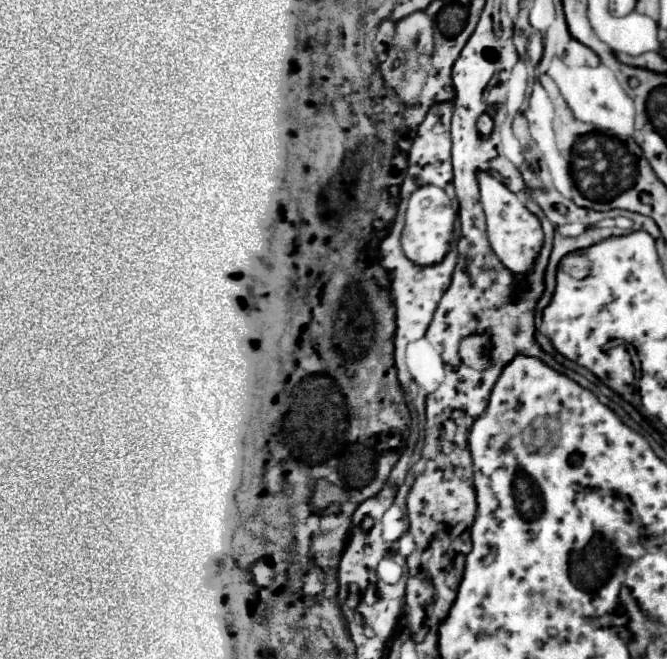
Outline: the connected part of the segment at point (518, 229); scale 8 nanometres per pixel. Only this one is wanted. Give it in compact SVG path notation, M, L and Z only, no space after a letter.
M481 172L477 178L479 178L479 188L481 188L481 204L487 214L489 244L491 244L493 252L497 254L497 258L501 260L501 264L513 274L515 288L519 292L525 292L525 290L529 290L529 286L525 284L525 276L529 276L529 270L533 270L533 266L539 258L539 252L543 248L541 222L537 220L537 216L533 216L523 206L519 196L513 194L511 190L507 190L499 180L495 180L493 176L489 176L485 172Z

